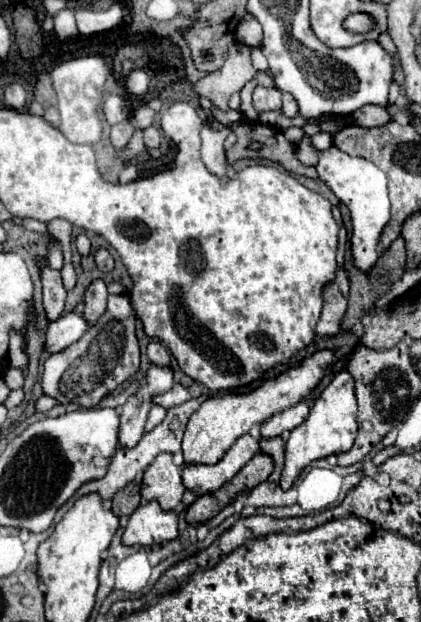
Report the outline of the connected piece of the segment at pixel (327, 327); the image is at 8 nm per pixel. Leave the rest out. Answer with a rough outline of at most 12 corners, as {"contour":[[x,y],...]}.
{"contour":[[344,270],[324,288],[316,334],[338,334],[348,308]]}

